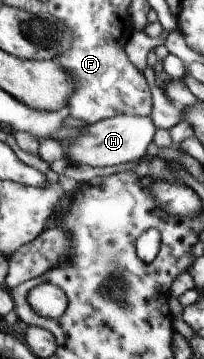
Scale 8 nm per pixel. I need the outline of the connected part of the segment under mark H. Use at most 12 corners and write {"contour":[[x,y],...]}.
{"contour":[[117,115],[61,144],[97,168],[143,159],[152,117]]}

